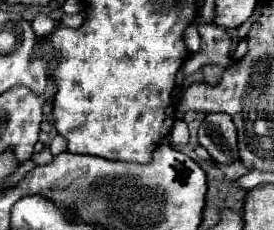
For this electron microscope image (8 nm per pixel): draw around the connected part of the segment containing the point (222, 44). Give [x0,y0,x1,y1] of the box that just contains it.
[185,23,234,75]

